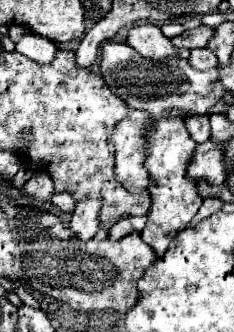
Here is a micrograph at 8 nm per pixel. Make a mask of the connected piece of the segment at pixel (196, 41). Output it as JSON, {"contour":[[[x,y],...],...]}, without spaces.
{"contour":[[[198,26],[198,28],[194,28],[194,30],[182,32],[180,36],[174,36],[174,38],[172,38],[172,44],[174,44],[176,48],[188,48],[188,50],[206,48],[210,36],[212,36],[212,28],[208,28],[208,26]]]}

